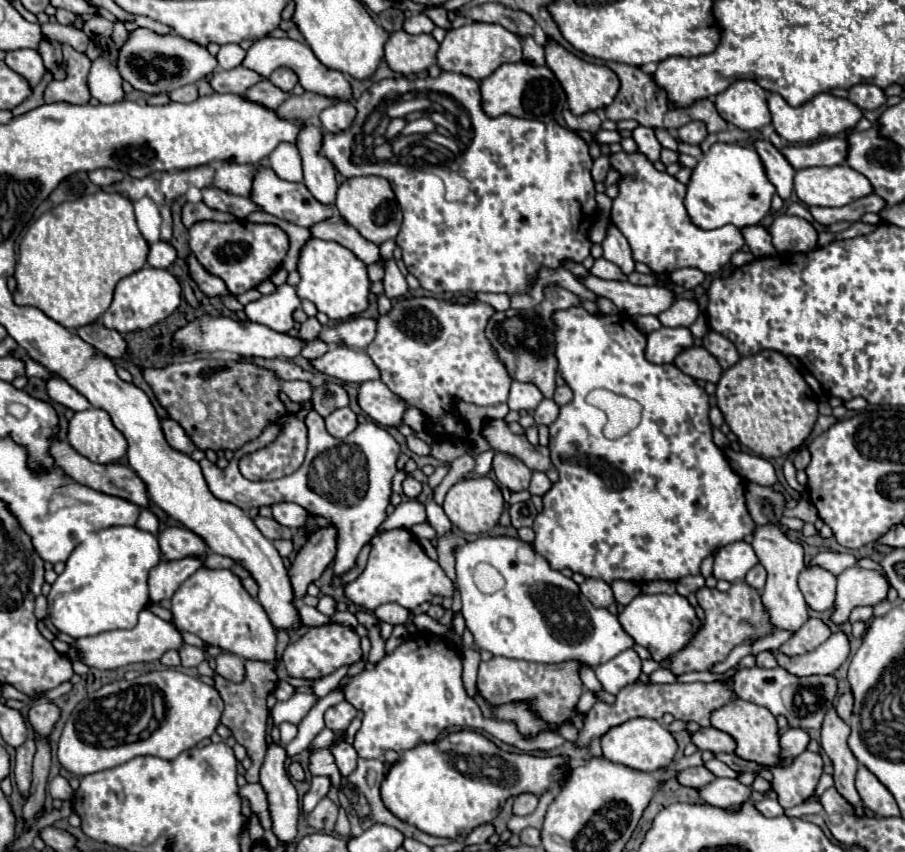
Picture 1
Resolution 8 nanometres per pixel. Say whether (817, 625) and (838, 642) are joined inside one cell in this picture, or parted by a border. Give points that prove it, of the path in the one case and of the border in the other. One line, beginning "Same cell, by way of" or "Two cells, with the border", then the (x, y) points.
Two cells, with the border (780, 649), (789, 657), (804, 655), (827, 641), (832, 633)

